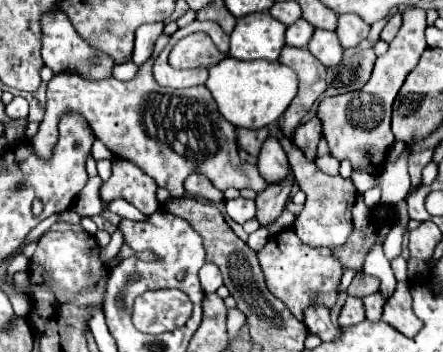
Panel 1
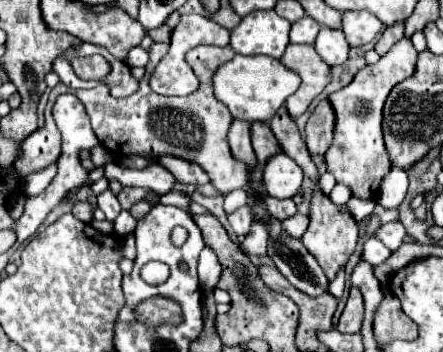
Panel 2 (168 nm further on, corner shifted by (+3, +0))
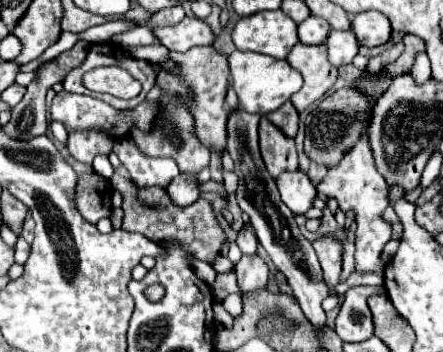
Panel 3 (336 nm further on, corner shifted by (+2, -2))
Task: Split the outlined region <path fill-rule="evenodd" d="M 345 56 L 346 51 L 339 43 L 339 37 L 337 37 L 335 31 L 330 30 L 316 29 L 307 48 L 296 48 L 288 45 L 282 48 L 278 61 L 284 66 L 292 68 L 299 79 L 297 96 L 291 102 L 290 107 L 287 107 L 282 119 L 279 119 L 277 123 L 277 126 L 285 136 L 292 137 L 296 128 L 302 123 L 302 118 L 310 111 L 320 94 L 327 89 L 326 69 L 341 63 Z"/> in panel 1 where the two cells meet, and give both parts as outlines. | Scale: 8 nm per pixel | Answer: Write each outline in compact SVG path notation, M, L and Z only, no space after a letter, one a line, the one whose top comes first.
M316 29L307 49L326 68L341 63L346 56L346 51L339 43L339 37L335 31L330 30Z
M288 45L282 48L278 61L284 66L292 68L299 79L297 96L277 123L283 134L291 138L296 128L302 123L302 118L310 111L313 103L327 89L327 68L320 64L315 56L312 56L309 49Z

